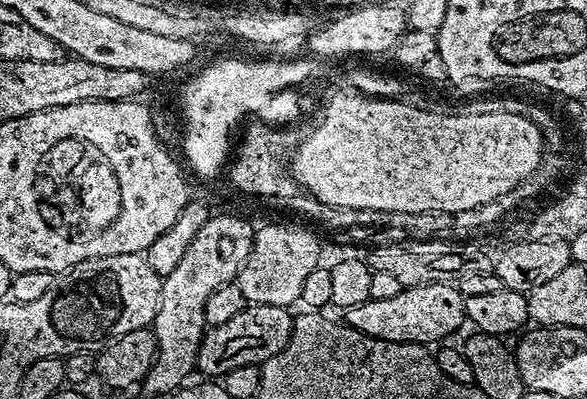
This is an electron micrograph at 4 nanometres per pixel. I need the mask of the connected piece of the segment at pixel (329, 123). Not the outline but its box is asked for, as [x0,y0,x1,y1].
[290,96,545,213]

